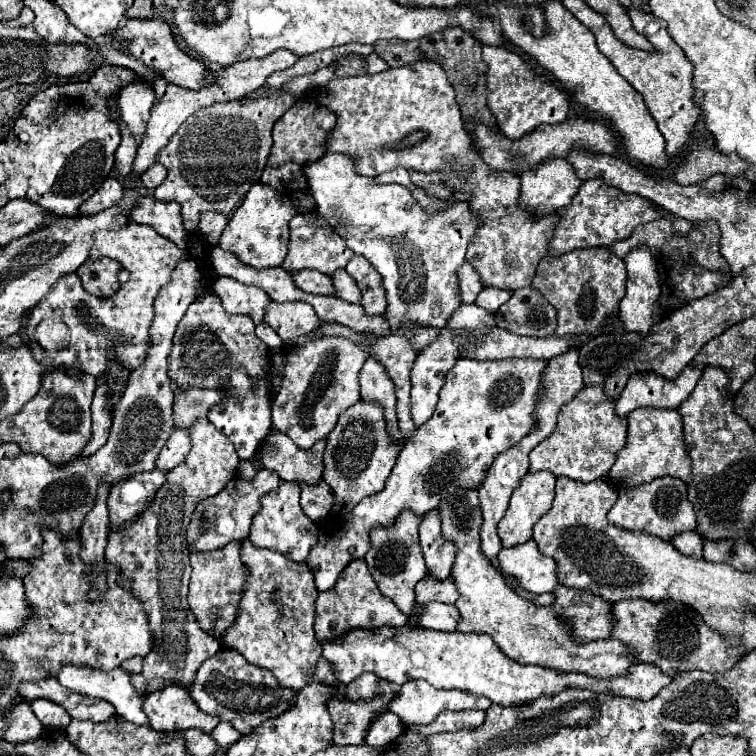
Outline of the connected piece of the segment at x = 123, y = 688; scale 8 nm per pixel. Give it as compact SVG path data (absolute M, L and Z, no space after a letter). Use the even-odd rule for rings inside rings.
M64 664L60 668L60 672L56 674L56 680L64 688L68 688L72 692L108 700L116 708L116 712L120 716L124 716L128 722L148 724L148 718L142 712L142 696L136 696L136 690L130 684L130 676L128 676L128 672L124 668L114 668L112 672L104 672L104 670L98 670L98 668L94 668L94 670L92 668L84 668L84 666L78 666L78 664Z

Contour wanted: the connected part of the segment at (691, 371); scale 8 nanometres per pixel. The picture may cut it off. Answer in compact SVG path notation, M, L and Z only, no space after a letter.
M690 364L676 376L676 380L662 378L654 372L636 372L630 376L620 400L616 400L616 410L618 414L628 416L638 406L678 408L692 394L702 370L704 366Z

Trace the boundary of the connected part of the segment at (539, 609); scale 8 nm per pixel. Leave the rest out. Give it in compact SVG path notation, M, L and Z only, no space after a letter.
M456 490L454 496L442 500L440 506L442 518L442 536L452 540L458 548L452 578L460 588L460 600L456 608L460 612L460 620L456 630L458 632L486 632L490 634L502 652L518 660L520 664L534 664L534 666L548 666L560 672L582 672L596 678L614 678L626 676L628 668L636 664L636 658L630 656L630 650L614 638L608 640L594 640L578 644L572 640L570 622L556 614L552 606L536 606L530 600L520 598L512 588L508 588L504 576L492 566L492 562L480 550L480 504L478 492L472 490Z

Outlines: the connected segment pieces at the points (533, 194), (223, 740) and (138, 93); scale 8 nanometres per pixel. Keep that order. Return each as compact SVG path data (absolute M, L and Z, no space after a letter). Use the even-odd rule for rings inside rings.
M554 158L540 164L532 172L524 172L520 206L536 216L550 214L570 204L572 196L582 186L574 166L564 158Z
M220 722L214 730L212 730L212 738L216 738L220 748L226 748L230 744L234 744L242 734L236 732L236 728L232 728L232 724L228 722Z
M136 80L136 82L130 82L120 88L118 104L122 110L122 118L130 126L130 130L134 132L134 138L138 142L144 136L148 112L152 108L154 100L156 100L154 90L150 84L144 84L144 80Z

